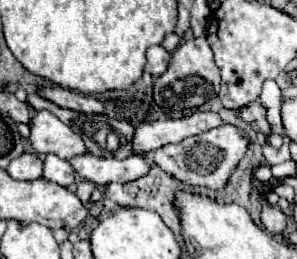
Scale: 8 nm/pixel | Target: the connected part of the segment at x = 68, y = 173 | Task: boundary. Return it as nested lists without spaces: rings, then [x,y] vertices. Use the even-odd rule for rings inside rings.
[[[47,154],[45,156],[45,164],[43,164],[43,178],[49,182],[55,182],[59,186],[71,186],[75,182],[73,176],[73,168],[67,160],[57,158],[55,154]]]

